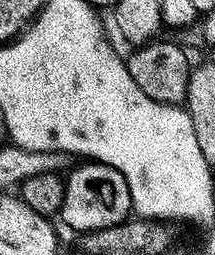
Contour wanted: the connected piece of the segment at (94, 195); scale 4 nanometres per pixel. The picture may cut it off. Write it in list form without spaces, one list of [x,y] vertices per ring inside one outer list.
[[[89,160],[86,165],[77,164],[67,174],[64,182],[65,199],[58,217],[64,220],[77,234],[90,232],[92,229],[114,227],[118,223],[129,220],[133,212],[130,187],[124,176],[114,167],[102,165],[99,161]]]

